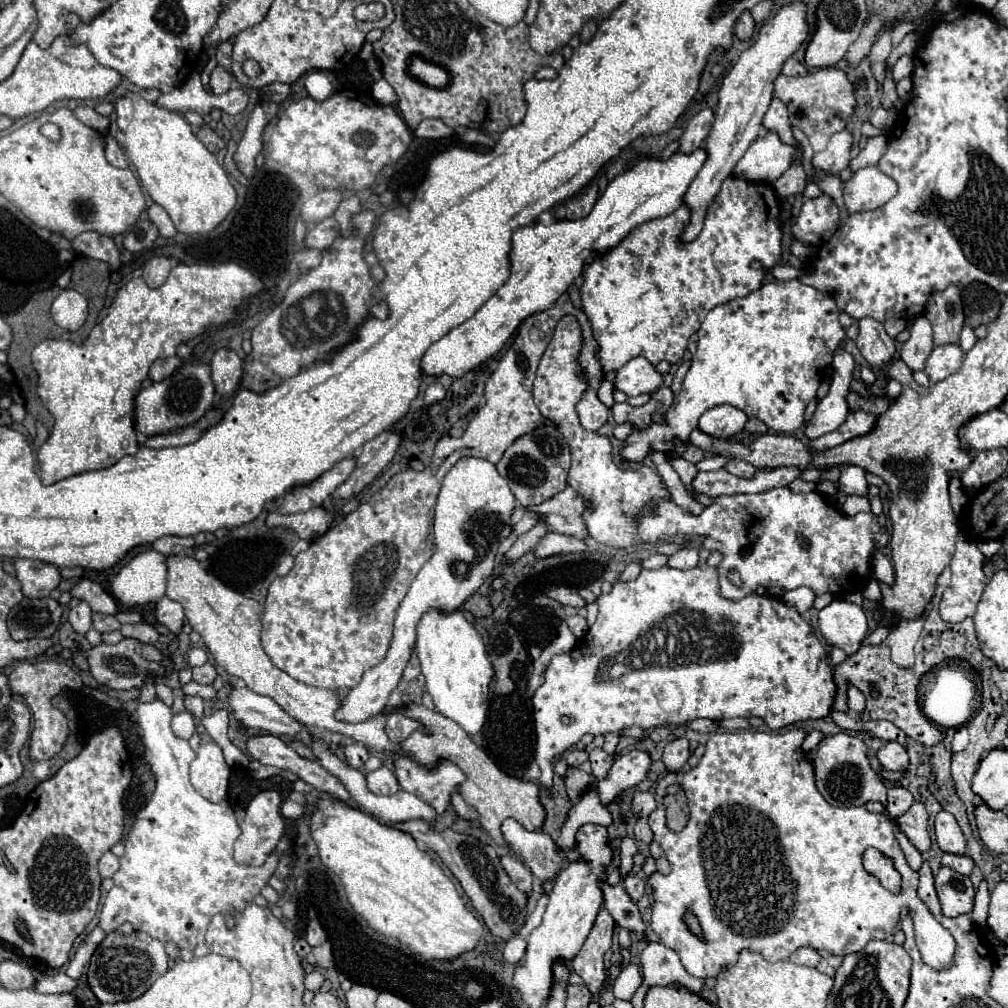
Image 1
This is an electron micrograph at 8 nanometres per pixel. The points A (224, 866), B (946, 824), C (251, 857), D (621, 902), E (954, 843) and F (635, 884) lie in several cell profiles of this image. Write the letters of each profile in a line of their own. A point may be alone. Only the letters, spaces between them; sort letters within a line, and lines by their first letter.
A
B E
C
D
F

